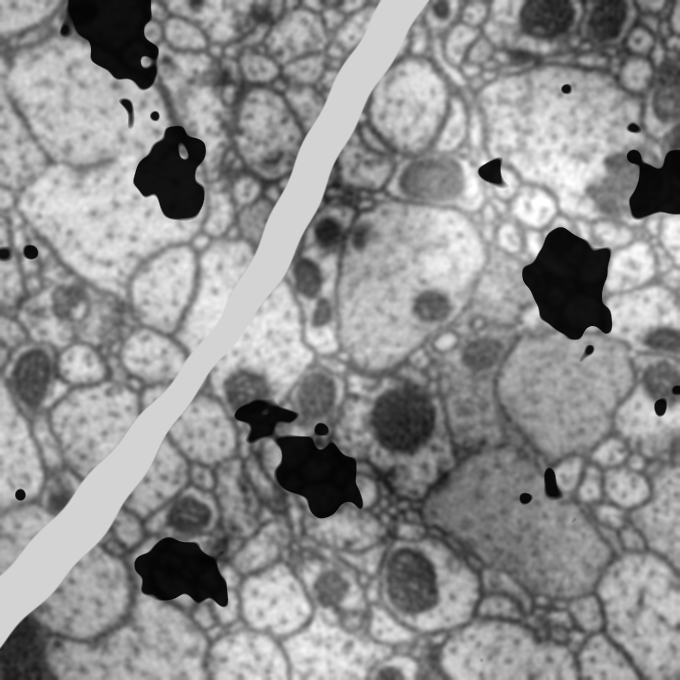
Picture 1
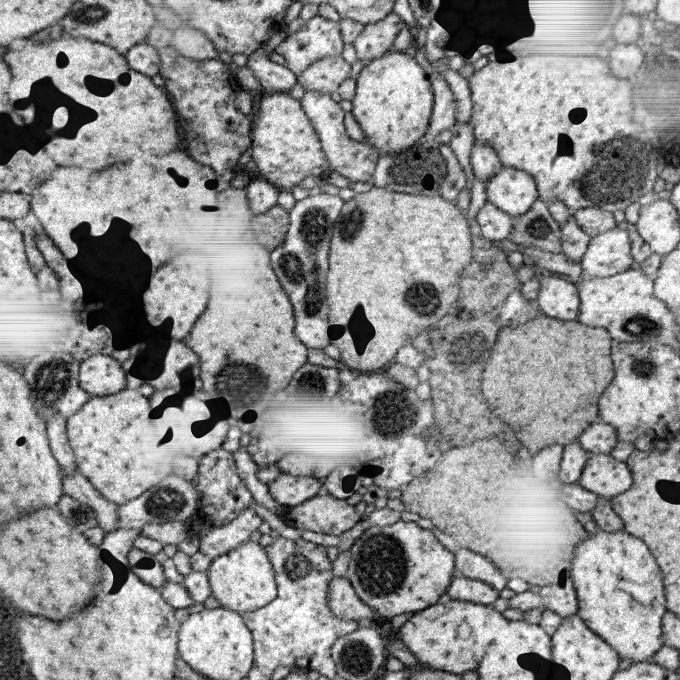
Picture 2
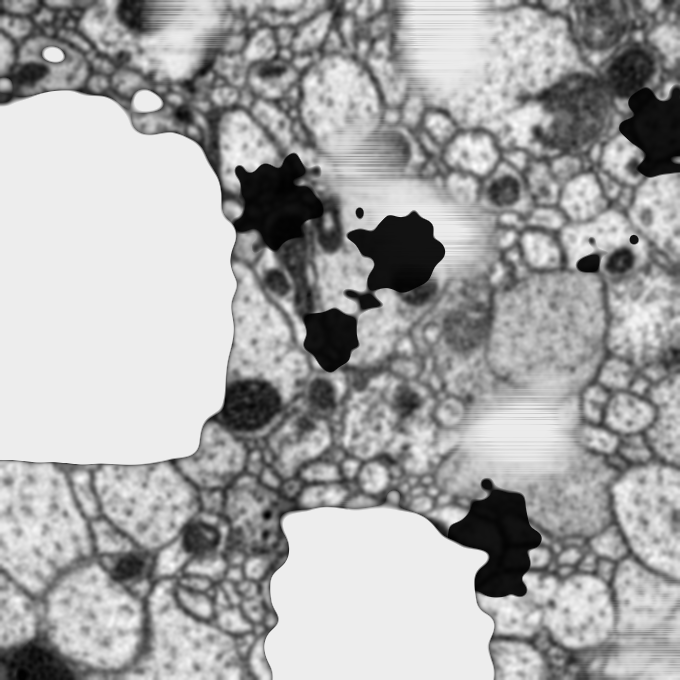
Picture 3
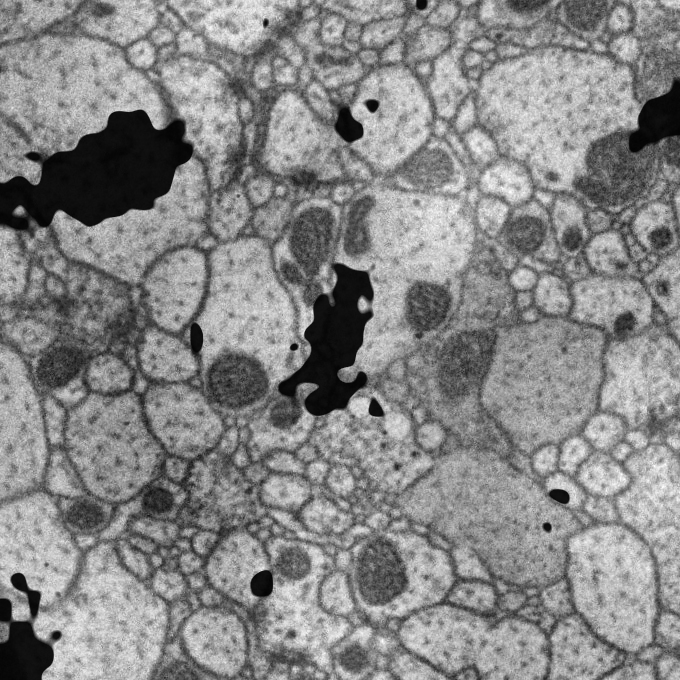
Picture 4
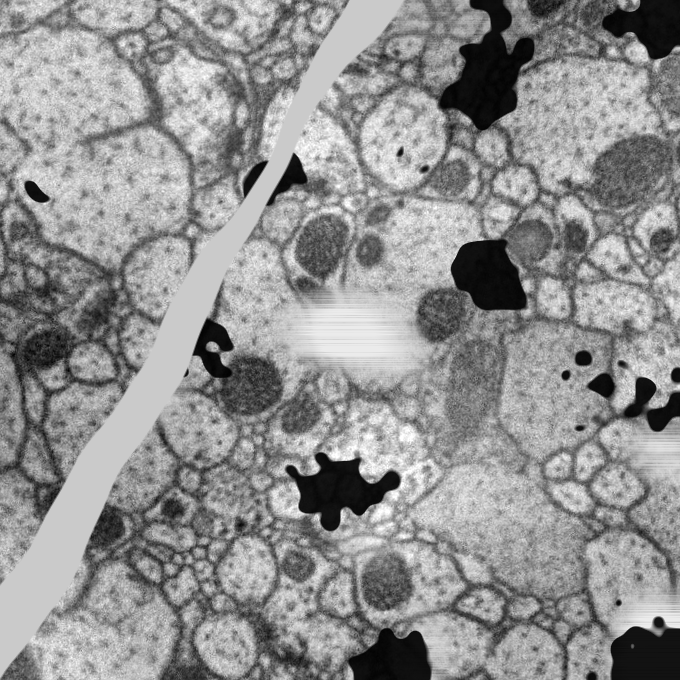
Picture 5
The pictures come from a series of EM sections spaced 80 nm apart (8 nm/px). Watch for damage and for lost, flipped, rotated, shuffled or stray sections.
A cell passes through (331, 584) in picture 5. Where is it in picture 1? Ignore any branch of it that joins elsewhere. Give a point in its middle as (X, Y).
(382, 625)

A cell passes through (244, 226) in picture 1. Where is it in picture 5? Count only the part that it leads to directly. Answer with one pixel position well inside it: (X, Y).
(279, 222)

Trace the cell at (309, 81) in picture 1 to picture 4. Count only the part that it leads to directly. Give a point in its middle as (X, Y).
(334, 67)

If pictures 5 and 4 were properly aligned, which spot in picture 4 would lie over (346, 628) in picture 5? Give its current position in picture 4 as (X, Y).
(340, 625)

